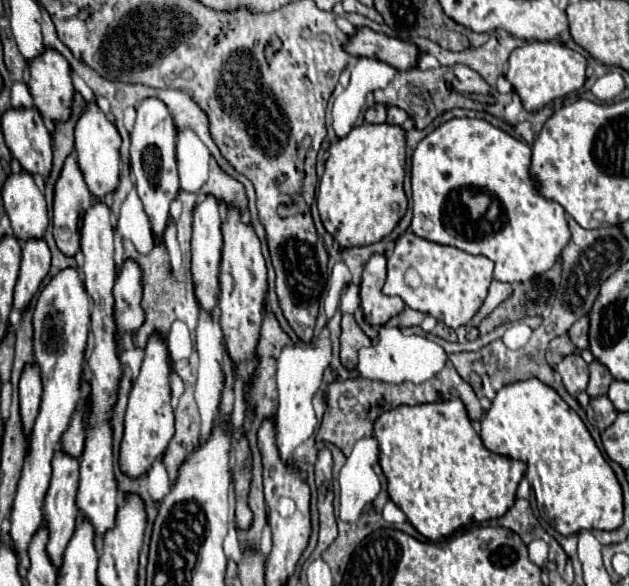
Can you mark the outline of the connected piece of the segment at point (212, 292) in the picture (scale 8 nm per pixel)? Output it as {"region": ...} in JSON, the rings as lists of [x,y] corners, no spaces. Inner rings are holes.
{"region":[[[205,194],[197,202],[197,206],[193,208],[193,240],[191,240],[193,262],[191,262],[191,272],[193,272],[193,282],[195,282],[195,296],[197,296],[199,304],[207,312],[213,312],[213,308],[215,308],[215,296],[219,294],[217,270],[219,270],[219,262],[221,262],[221,244],[223,244],[223,240],[221,240],[219,204],[217,204],[215,196]]]}

